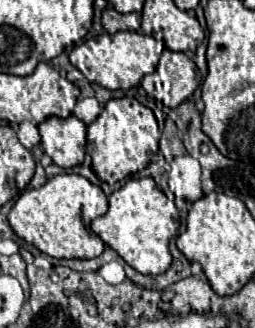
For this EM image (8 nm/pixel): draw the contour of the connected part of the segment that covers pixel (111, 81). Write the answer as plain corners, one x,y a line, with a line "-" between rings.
124,30
116,34
100,34
96,38
84,40
70,52
70,62
76,66
88,82
100,84
108,90
128,90
140,84
142,76
150,74
156,70
160,56
165,49
164,42
134,32
134,30

